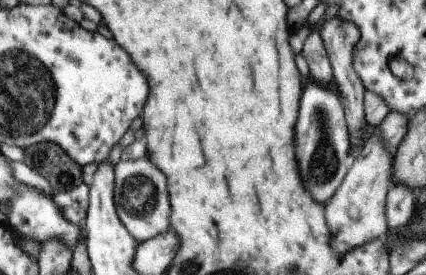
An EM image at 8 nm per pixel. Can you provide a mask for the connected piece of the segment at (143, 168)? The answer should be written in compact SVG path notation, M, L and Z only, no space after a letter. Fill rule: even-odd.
M144 157L115 165L113 192L118 217L136 243L146 242L168 231L170 199L168 199L166 177L156 165L150 165L150 159Z

